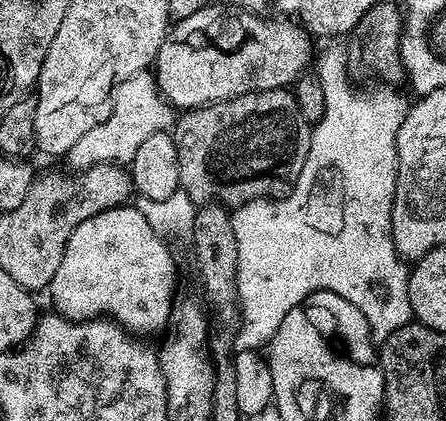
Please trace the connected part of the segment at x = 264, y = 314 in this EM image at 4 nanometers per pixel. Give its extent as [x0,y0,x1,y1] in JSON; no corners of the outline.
[233,48,414,350]

